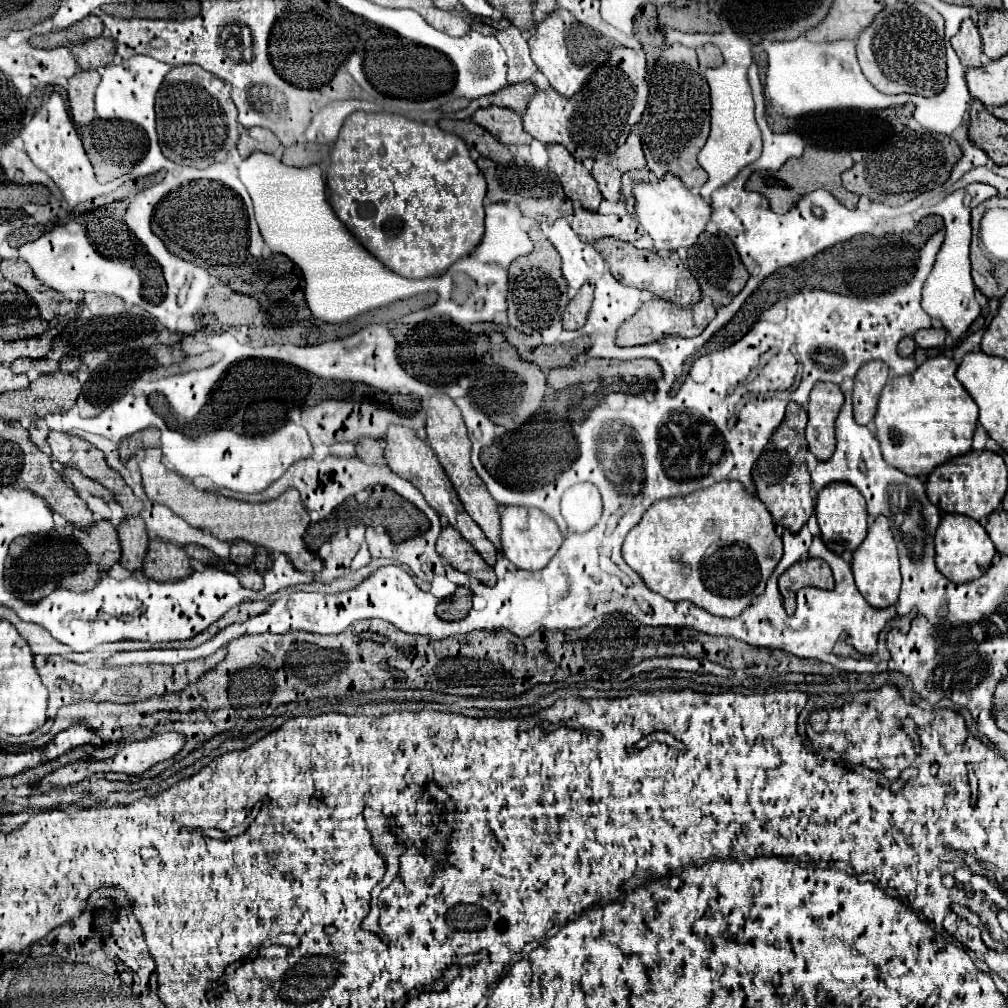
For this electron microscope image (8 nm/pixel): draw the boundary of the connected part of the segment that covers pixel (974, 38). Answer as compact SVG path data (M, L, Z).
M964 19L960 25L960 31L950 39L956 55L960 57L962 65L968 67L980 67L982 61L982 41L978 27L972 23L972 19Z

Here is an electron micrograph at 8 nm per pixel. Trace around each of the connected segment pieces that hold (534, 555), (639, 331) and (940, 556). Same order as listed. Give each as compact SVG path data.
M504 507L504 511L500 513L500 541L502 541L502 551L506 555L506 559L516 565L518 569L526 569L526 571L536 571L548 565L548 561L552 559L552 555L558 551L558 547L562 545L562 535L558 531L558 525L540 509L536 507Z
M652 297L650 301L642 303L642 307L618 329L616 343L618 345L640 345L640 343L652 343L658 341L660 337L674 335L674 325L708 325L710 319L714 319L716 309L712 307L710 301L700 299L692 307L680 307L676 303L670 303L660 297Z
M944 513L942 521L936 529L936 567L944 577L948 577L954 583L966 583L982 577L986 569L992 565L996 549L986 533L986 529L978 523L968 519L966 515L956 513Z

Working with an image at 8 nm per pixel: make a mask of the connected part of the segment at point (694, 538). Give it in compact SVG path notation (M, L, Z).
M722 481L698 493L656 501L626 535L622 555L654 593L670 601L692 601L712 615L736 617L764 593L766 581L782 557L782 539L776 535L774 519L758 497L748 495L740 481Z

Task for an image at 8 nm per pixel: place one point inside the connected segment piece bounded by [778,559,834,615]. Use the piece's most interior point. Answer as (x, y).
(815, 572)

